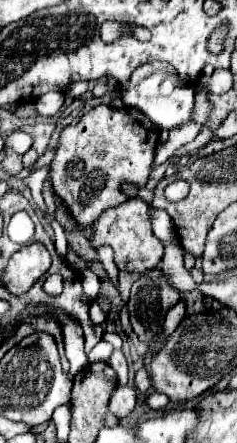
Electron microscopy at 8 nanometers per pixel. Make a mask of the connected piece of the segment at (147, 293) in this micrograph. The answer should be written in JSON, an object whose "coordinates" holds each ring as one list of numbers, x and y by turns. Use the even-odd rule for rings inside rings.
{"coordinates":[[146,271,132,285,128,309,130,323,140,341,148,343,160,333,160,325,168,309,180,301,180,293,172,289,162,271]]}

